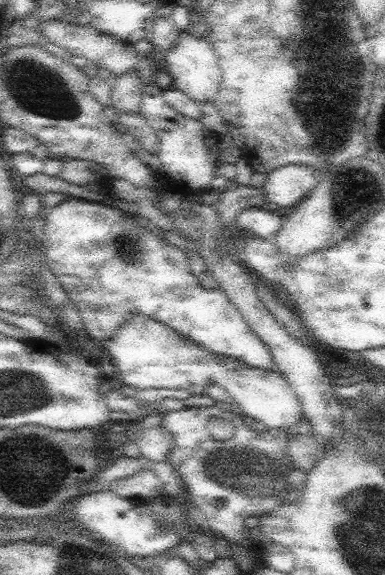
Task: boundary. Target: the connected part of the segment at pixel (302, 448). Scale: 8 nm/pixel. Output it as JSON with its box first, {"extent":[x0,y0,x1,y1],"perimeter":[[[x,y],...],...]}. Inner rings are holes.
{"extent":[287,434,323,473],"perimeter":[[[291,434],[288,436],[287,455],[299,470],[308,473],[323,456],[323,450],[314,435]]]}

